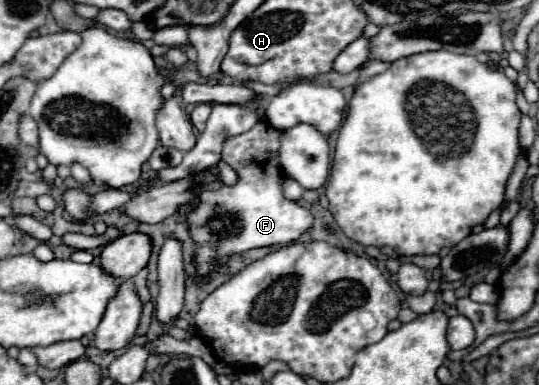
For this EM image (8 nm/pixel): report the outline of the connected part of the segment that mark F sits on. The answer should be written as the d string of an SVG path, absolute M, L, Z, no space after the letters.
M258 122L252 130L224 142L222 160L238 172L240 180L236 186L202 190L198 194L198 208L188 214L188 224L196 246L196 280L208 276L208 272L228 254L262 246L286 246L296 242L312 226L310 210L286 200L282 194L280 180L284 174L276 160L278 136L280 132L268 122Z

